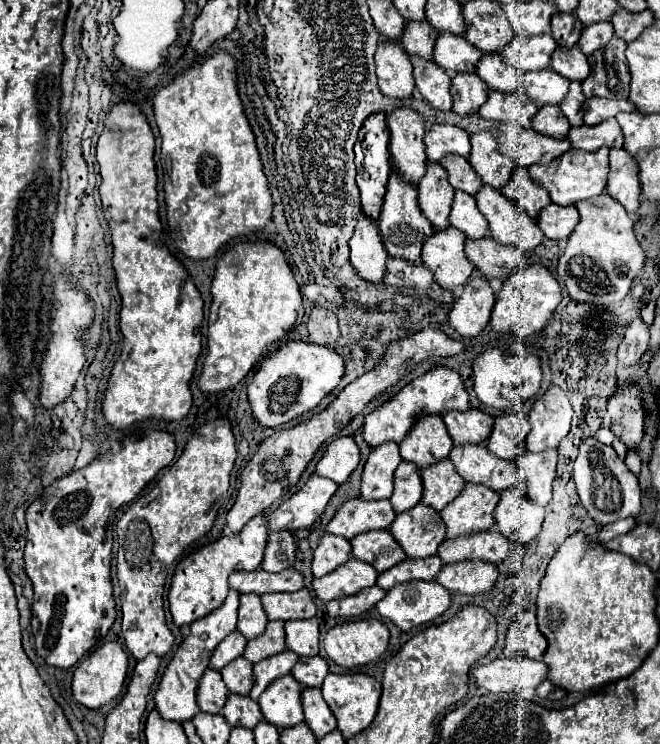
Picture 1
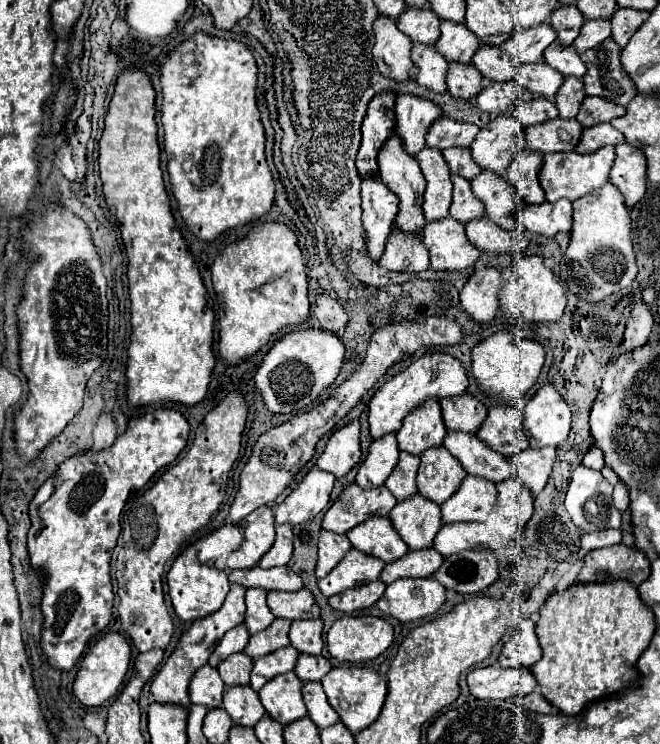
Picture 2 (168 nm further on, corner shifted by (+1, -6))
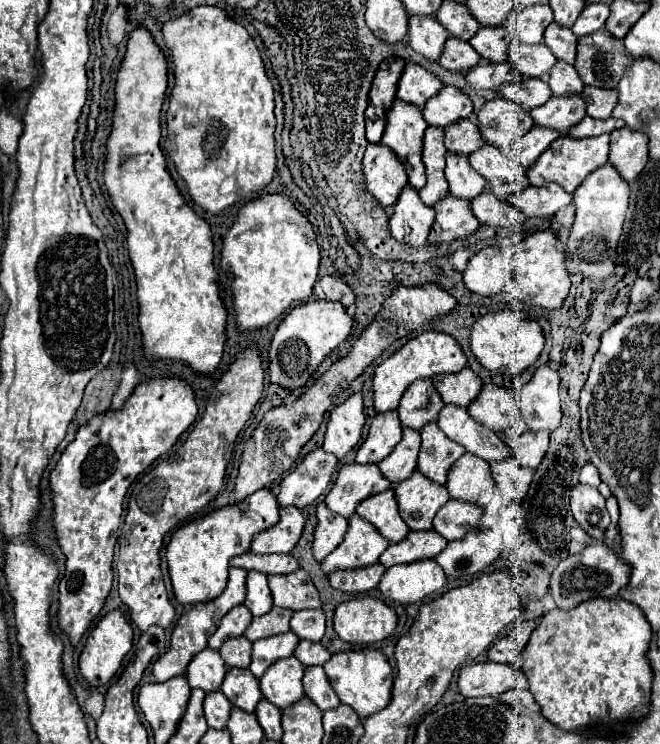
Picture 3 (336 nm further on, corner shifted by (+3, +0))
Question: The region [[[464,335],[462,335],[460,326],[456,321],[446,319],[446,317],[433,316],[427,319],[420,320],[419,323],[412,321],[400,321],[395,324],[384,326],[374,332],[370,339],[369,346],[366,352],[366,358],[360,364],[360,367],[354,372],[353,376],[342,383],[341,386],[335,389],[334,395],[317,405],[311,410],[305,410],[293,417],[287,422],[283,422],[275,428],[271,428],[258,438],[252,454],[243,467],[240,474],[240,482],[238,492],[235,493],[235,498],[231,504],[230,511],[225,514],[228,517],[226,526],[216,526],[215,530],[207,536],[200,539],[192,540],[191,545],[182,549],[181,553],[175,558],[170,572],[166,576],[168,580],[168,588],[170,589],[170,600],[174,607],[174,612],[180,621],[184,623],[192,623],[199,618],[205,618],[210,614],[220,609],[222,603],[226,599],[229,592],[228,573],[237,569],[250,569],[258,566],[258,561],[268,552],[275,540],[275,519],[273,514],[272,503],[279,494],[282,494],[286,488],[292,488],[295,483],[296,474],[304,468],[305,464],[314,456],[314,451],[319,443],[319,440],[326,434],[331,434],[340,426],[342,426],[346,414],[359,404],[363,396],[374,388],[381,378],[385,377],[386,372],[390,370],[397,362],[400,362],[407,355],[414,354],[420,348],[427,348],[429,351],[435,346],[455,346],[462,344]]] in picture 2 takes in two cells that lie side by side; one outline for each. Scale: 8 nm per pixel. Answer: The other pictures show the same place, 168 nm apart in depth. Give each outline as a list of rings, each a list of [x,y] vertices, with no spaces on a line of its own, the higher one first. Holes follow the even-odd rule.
[[[440,316],[427,317],[427,319],[420,320],[419,323],[400,321],[376,330],[370,339],[366,358],[353,376],[335,389],[332,397],[309,411],[305,410],[293,415],[287,422],[284,421],[283,424],[263,432],[258,438],[252,454],[239,476],[240,488],[235,493],[230,511],[225,514],[225,517],[228,517],[227,522],[238,524],[254,510],[263,506],[271,507],[279,494],[282,494],[286,488],[292,488],[296,474],[314,456],[319,440],[342,426],[346,414],[359,404],[371,388],[377,385],[378,380],[385,377],[391,366],[400,362],[407,355],[414,354],[420,348],[427,348],[431,351],[435,346],[455,346],[455,344],[462,344],[463,339],[464,335],[462,335],[457,322]]]
[[[260,507],[248,514],[238,524],[226,522],[225,525],[222,528],[216,526],[215,530],[207,536],[192,540],[191,545],[182,549],[178,557],[175,558],[170,567],[170,572],[167,573],[166,580],[168,580],[168,588],[170,589],[168,594],[172,600],[174,612],[176,612],[179,620],[184,623],[192,623],[199,618],[205,618],[205,616],[210,616],[220,609],[229,592],[228,573],[232,570],[250,569],[258,566],[258,561],[268,552],[275,540],[275,519],[272,507]]]

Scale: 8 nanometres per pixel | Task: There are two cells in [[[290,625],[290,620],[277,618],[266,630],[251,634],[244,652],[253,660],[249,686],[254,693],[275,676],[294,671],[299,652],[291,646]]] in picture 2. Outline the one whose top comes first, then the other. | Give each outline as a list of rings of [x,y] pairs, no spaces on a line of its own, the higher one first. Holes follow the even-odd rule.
[[[277,618],[272,624],[256,634],[251,634],[249,642],[244,648],[246,656],[250,659],[257,660],[266,654],[276,652],[280,648],[286,648],[291,645],[289,639],[289,629],[291,621],[284,618]]]
[[[290,645],[254,660],[249,683],[250,689],[257,693],[275,676],[294,671],[298,656],[299,652]]]

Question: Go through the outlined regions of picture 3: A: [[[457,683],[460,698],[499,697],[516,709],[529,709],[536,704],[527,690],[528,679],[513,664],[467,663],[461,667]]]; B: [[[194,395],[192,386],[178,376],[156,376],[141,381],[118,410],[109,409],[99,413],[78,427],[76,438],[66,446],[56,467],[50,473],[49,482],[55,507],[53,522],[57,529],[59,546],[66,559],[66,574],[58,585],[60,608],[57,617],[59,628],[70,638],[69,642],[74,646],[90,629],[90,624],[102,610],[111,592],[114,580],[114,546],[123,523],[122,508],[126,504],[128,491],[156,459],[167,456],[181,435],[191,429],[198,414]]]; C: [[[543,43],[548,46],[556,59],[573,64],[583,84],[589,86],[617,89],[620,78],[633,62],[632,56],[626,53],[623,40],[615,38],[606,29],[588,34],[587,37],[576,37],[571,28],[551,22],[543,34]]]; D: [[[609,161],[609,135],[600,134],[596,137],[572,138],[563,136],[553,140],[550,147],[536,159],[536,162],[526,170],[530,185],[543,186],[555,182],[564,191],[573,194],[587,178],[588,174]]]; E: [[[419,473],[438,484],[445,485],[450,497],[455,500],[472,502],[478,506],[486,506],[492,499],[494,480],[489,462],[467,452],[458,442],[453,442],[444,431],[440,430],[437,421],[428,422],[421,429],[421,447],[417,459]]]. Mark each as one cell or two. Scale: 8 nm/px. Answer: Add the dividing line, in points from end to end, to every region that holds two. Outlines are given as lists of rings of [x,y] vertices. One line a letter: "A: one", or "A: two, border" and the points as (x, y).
A: two, border (526, 689), (506, 689), (499, 697)
B: one
C: two, border (577, 37), (576, 51), (573, 65)
D: one
E: two, border (466, 450), (450, 466), (445, 484)

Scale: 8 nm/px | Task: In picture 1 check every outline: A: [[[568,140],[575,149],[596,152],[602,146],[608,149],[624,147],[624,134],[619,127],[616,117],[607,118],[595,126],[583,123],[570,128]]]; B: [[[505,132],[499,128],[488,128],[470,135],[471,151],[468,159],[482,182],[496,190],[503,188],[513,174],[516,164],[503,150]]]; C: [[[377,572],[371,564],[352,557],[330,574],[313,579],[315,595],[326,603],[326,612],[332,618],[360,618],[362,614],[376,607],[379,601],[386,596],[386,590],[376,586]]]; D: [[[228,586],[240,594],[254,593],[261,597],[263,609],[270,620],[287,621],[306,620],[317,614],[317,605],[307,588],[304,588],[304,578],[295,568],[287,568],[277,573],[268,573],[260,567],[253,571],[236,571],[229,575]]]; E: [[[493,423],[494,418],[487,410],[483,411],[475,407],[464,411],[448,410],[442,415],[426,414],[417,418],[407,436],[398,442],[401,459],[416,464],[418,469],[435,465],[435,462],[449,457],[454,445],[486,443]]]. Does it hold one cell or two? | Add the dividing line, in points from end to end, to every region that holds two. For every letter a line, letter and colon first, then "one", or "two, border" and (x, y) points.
A: one
B: one
C: two, border (375, 585), (364, 587), (350, 595), (330, 599), (326, 603)
D: two, border (303, 587), (294, 591), (267, 592), (259, 596)
E: two, border (442, 415), (442, 420), (454, 444)

